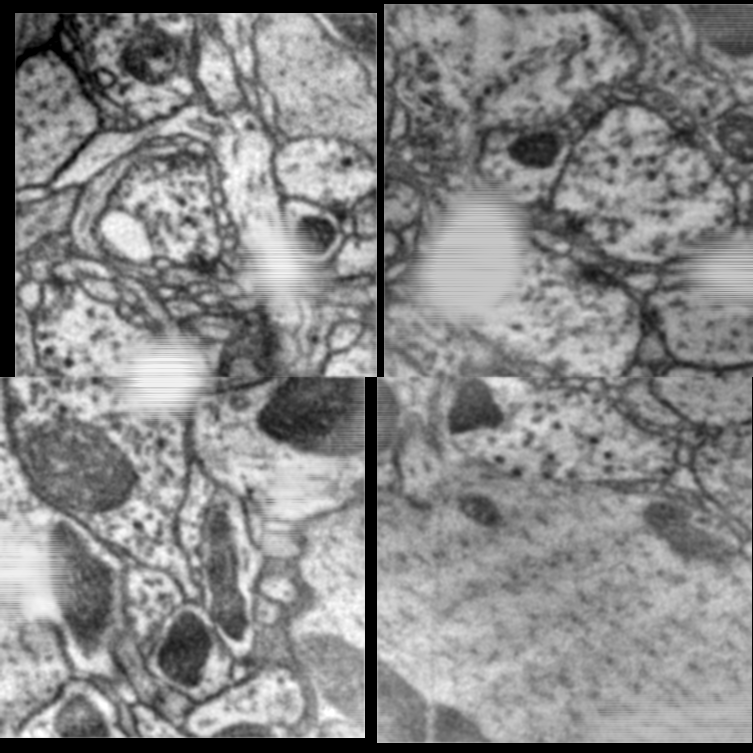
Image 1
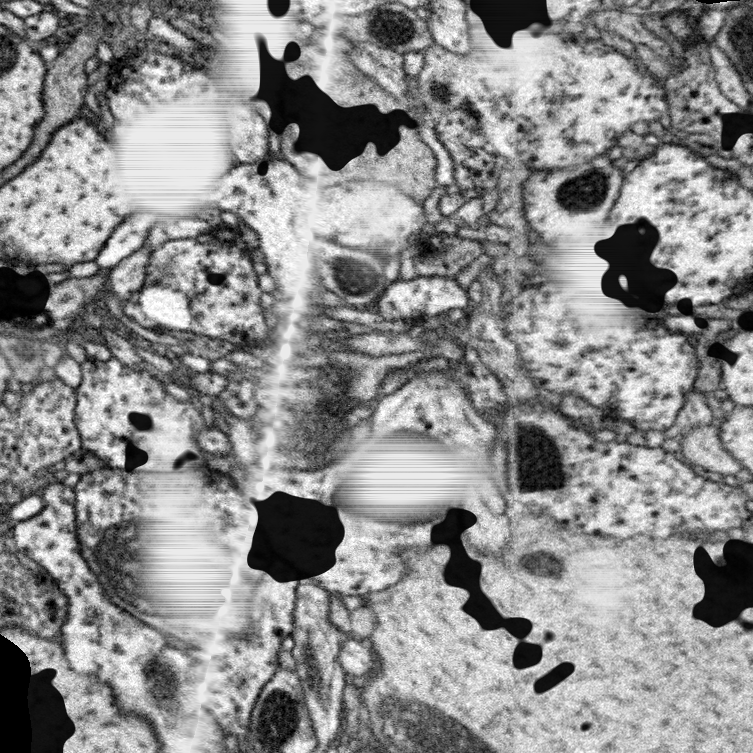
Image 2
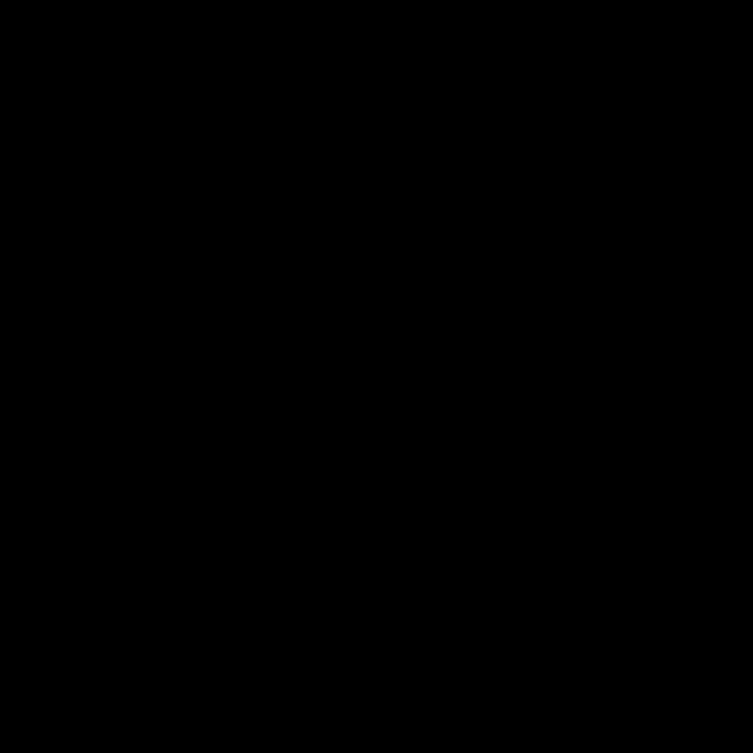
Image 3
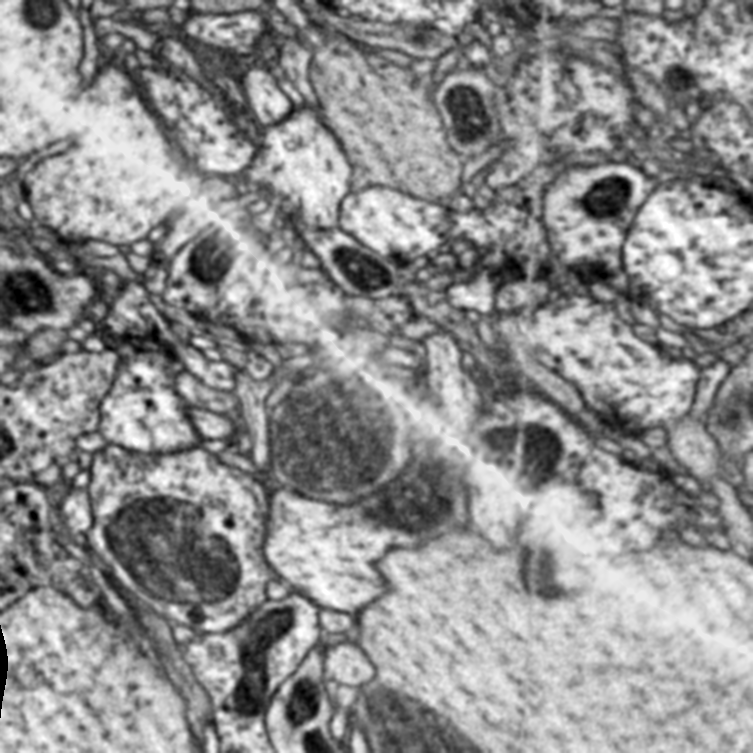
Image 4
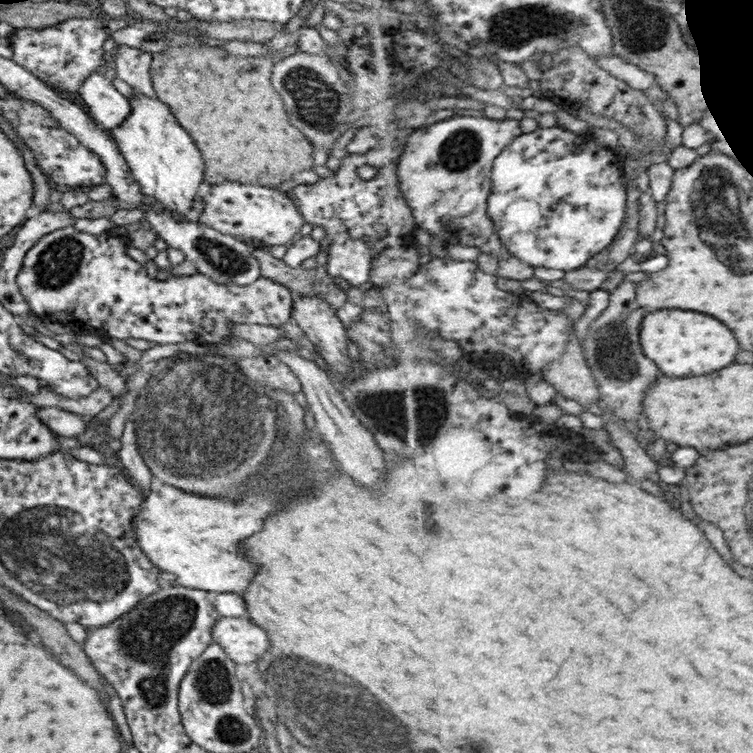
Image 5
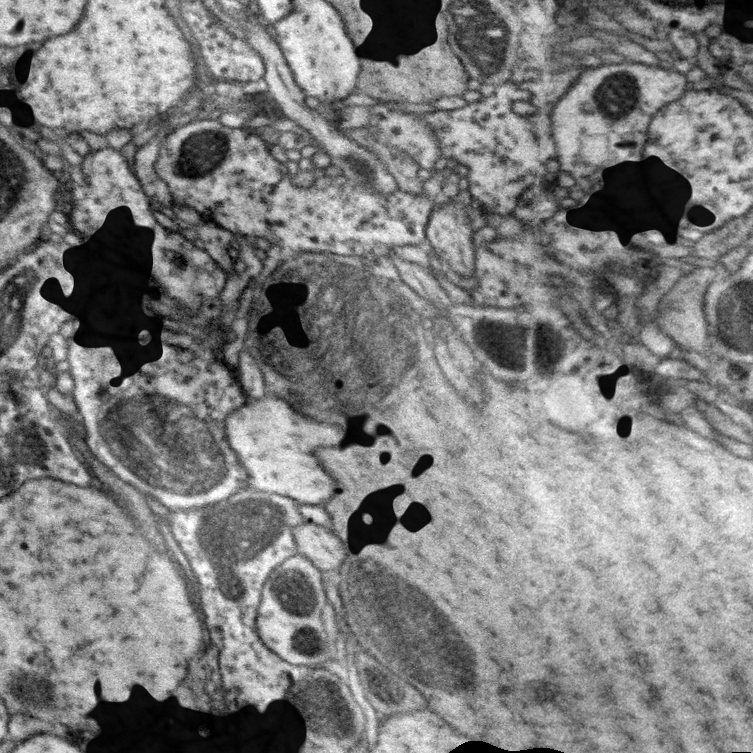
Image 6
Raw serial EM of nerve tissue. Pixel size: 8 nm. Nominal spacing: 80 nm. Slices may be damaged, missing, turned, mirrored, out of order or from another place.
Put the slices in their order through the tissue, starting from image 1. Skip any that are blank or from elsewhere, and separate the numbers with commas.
1, 2, 4, 5, 6

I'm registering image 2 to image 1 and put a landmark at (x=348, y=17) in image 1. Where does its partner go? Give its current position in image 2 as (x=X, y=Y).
(x=381, y=62)

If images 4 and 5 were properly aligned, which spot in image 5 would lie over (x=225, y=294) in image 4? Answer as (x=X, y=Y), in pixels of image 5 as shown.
(x=76, y=296)

